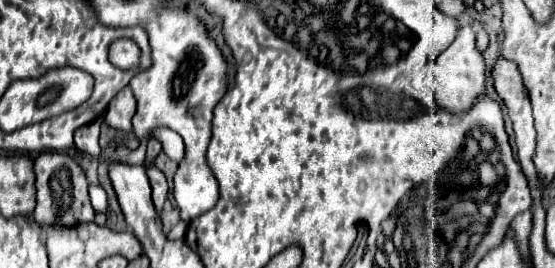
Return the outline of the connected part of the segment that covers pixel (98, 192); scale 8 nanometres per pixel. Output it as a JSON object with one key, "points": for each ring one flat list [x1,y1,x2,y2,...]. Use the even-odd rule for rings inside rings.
{"points":[[101,185,97,187,89,187,89,199,91,199,91,205,97,213,105,213,107,211,107,193,103,191]]}

